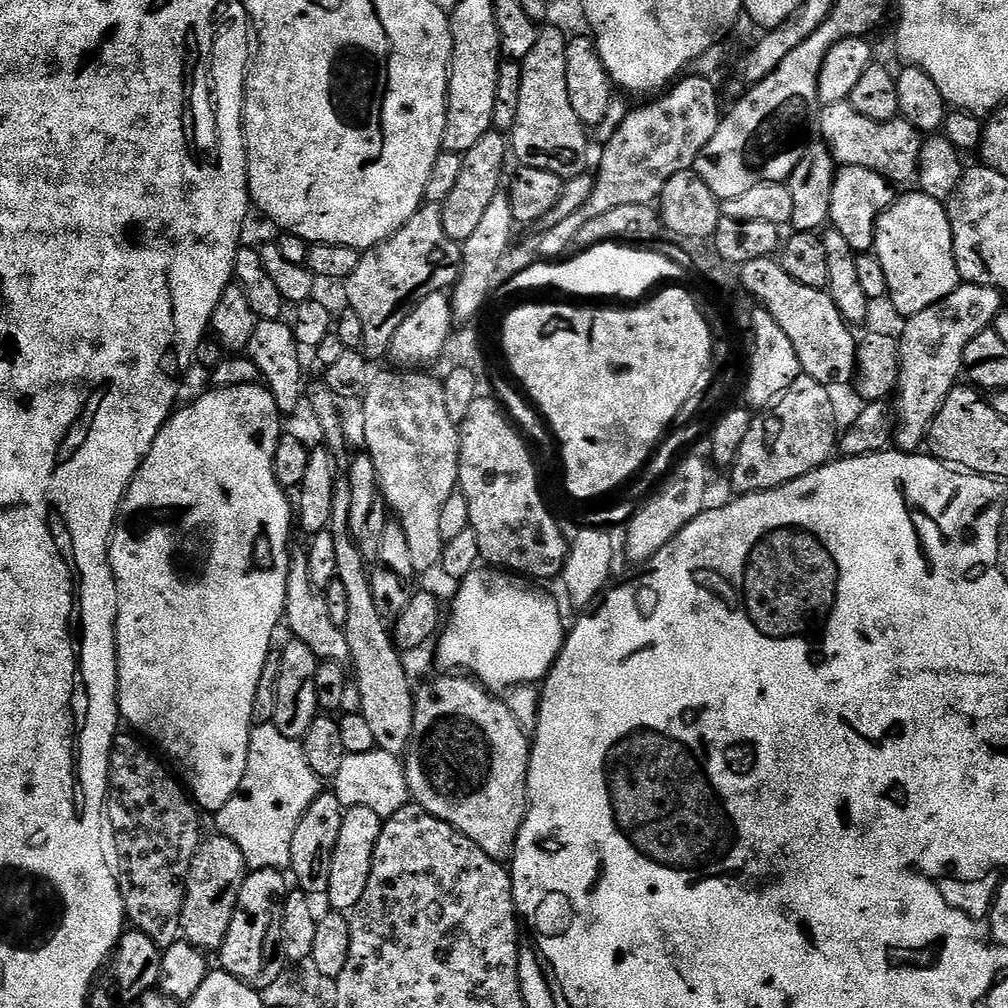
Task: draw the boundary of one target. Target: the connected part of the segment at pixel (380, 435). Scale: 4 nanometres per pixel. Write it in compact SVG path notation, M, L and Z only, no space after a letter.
M424 370L391 371L377 371L372 384L362 397L364 444L368 447L365 448L367 455L374 462L379 495L406 534L406 542L410 545L410 554L417 573L424 574L439 565L444 553L446 541L442 538L442 506L446 506L446 498L450 498L450 494L458 488L460 429L454 422L450 422L444 386L439 379L427 376L427 371Z

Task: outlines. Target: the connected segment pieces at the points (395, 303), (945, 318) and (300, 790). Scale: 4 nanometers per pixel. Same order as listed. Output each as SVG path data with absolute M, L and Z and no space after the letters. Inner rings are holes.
M425 203L402 230L386 238L386 242L367 249L354 274L344 281L349 306L362 321L363 351L369 357L387 357L390 342L394 342L394 334L398 334L398 326L406 322L416 304L430 294L451 289L459 278L464 249L461 241L446 234L442 212L441 205Z
M961 283L945 300L922 310L918 314L907 317L904 336L900 341L900 386L894 396L896 409L896 434L894 444L901 452L915 453L925 447L928 432L932 429L936 415L946 402L946 398L957 387L959 376L964 368L966 346L978 334L989 331L993 327L992 319L1000 312L1005 297L997 288Z
M273 723L256 724L250 734L242 786L214 814L215 831L230 838L242 850L249 869L287 869L292 863L290 842L294 842L294 830L298 830L298 822L302 822L321 791L322 781L310 770L303 743L286 738Z

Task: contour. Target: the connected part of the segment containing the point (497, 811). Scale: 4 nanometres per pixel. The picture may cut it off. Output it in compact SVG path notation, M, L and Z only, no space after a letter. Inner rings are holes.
M440 674L437 680L432 680L429 684L424 684L415 689L414 695L414 730L412 740L408 743L408 750L403 757L405 776L408 779L411 799L423 806L432 816L437 816L440 820L445 820L450 826L454 826L470 842L474 842L486 854L490 854L495 860L508 862L512 859L512 851L508 849L508 844L516 847L516 839L520 833L520 828L524 825L524 816L528 813L528 767L532 757L532 746L529 733L524 732L519 725L518 719L508 708L507 703L499 695L493 694L485 688L479 680L467 674Z

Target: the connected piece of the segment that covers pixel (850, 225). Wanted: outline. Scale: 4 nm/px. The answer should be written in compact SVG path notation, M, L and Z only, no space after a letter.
M843 166L839 169L839 171L837 171L836 182L834 184L834 194L831 195L830 200L830 214L828 215L828 218L831 227L836 228L838 230L838 234L842 234L842 238L846 238L846 242L850 242L850 246L856 251L857 254L862 252L872 252L876 247L876 223L878 222L878 218L890 207L892 201L897 199L897 196L898 192L892 181L885 178L882 174L878 174L874 170L866 170L866 166Z

